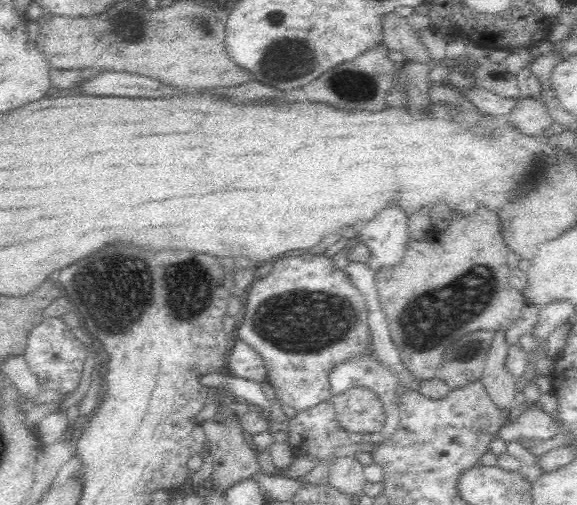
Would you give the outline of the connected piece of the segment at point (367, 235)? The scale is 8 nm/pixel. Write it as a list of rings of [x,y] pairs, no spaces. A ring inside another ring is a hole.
[[[388,209],[382,211],[380,215],[376,215],[374,221],[370,221],[368,225],[361,225],[359,227],[360,235],[358,238],[359,243],[363,243],[370,252],[370,259],[367,261],[367,268],[373,271],[374,274],[382,269],[390,269],[400,265],[406,253],[406,247],[409,243],[408,238],[408,215],[402,213],[400,209]]]

